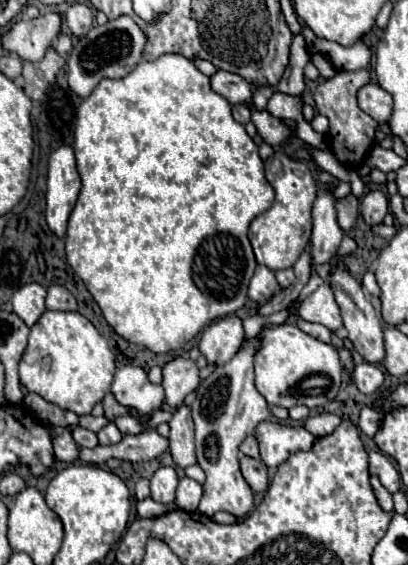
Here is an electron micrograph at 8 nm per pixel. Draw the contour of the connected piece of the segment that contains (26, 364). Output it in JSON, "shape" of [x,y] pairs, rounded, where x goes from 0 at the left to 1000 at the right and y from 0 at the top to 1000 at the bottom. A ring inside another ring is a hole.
{"shape":[[[110,550],[76,579],[71,611],[47,639],[51,678],[115,710],[189,735],[218,735],[228,717],[272,688],[282,628],[218,565],[199,554]]]}

